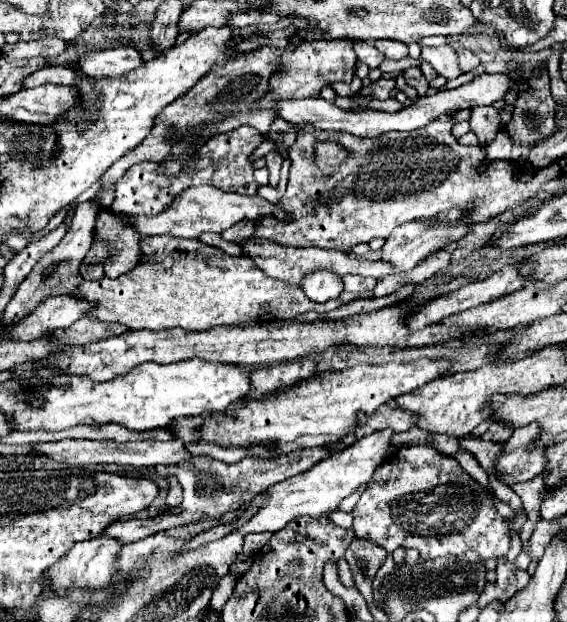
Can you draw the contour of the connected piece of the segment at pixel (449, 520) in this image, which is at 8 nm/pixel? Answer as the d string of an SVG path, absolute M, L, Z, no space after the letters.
M412 445L398 449L384 465L378 465L366 491L360 495L354 515L354 531L356 537L368 539L384 547L392 553L396 547L418 549L420 557L436 559L446 555L462 555L468 549L474 549L482 555L482 559L504 557L510 549L510 533L506 521L496 513L490 495L482 493L478 501L478 483L470 479L460 463L452 457L442 457L434 447L428 445Z

